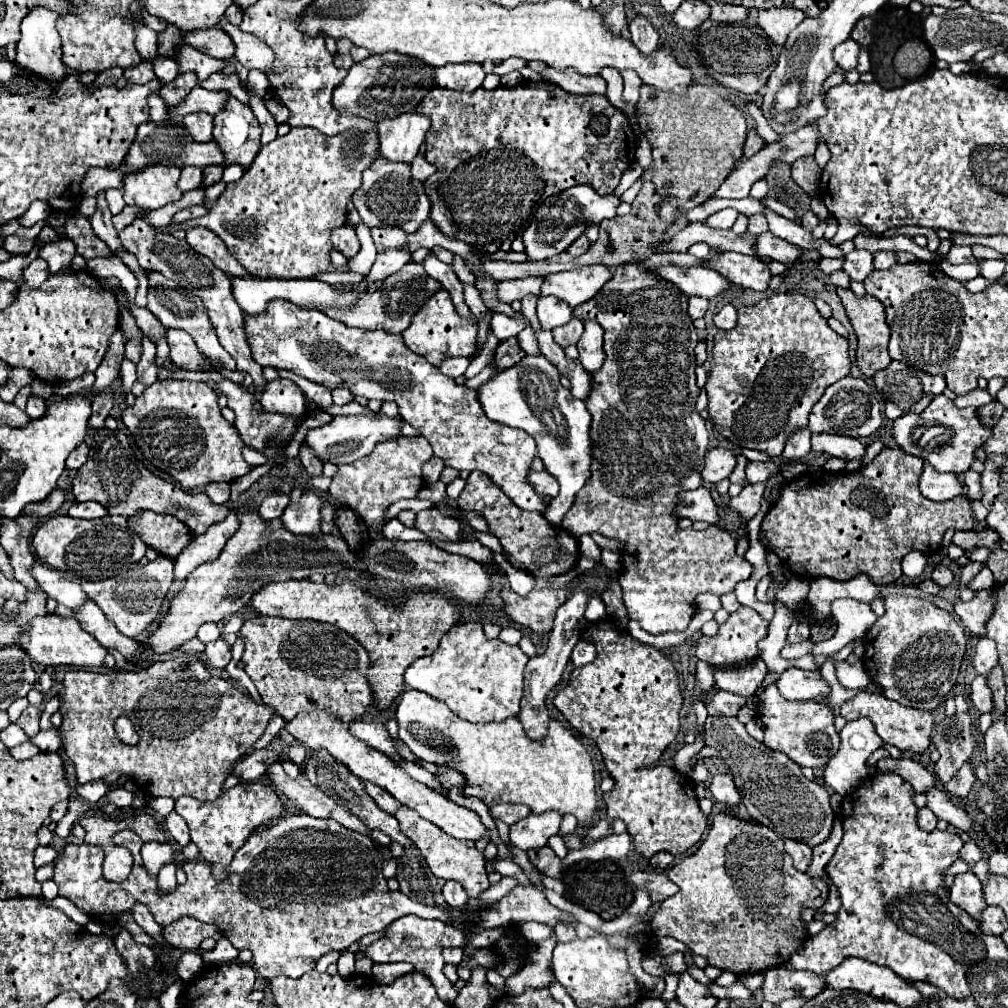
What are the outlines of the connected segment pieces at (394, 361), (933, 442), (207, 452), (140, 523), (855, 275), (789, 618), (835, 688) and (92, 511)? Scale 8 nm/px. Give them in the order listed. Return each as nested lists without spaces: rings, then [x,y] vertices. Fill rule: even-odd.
[[[275,298],[261,314],[245,314],[245,336],[257,364],[279,370],[291,370],[329,390],[347,388],[353,396],[367,400],[393,400],[401,416],[417,428],[433,446],[435,456],[455,470],[485,472],[519,508],[545,512],[547,504],[527,482],[531,460],[535,458],[533,438],[517,428],[509,428],[485,418],[477,400],[477,390],[455,384],[443,376],[425,358],[413,354],[399,334],[383,334],[383,330],[367,332],[349,328],[323,314],[293,306]]]
[[[943,394],[933,398],[933,402],[921,414],[905,414],[893,424],[893,438],[907,454],[923,458],[939,472],[953,474],[967,472],[975,460],[975,450],[981,448],[991,436],[991,428],[981,422],[977,408],[969,406],[961,410]]]
[[[157,380],[135,398],[133,406],[123,410],[121,420],[129,428],[143,456],[189,492],[211,482],[231,482],[251,470],[241,456],[245,444],[235,426],[221,416],[217,400],[217,392],[205,382]]]
[[[143,512],[129,520],[129,526],[141,536],[141,540],[167,558],[177,558],[177,554],[191,542],[191,530],[173,516],[163,516],[155,512]]]
[[[853,250],[845,256],[843,270],[851,276],[851,280],[863,282],[875,268],[873,268],[873,254],[867,250]]]
[[[777,606],[775,608],[775,618],[769,624],[769,632],[759,642],[759,652],[761,652],[761,658],[765,660],[765,664],[769,666],[769,672],[783,674],[789,666],[797,666],[809,671],[820,669],[820,666],[815,664],[812,654],[804,656],[802,661],[789,661],[781,658],[781,650],[787,642],[787,630],[793,624],[793,620],[795,620],[795,614],[789,608]]]
[[[831,672],[831,676],[827,676],[827,680],[833,682],[833,684],[831,684],[831,696],[829,696],[827,700],[823,700],[823,702],[825,702],[827,706],[831,706],[831,708],[833,708],[833,706],[841,706],[845,700],[849,700],[851,696],[857,694],[857,690],[853,690],[853,692],[851,692],[851,690],[843,690],[841,684],[839,684],[837,680],[833,680],[833,678],[835,678],[835,676],[833,676],[833,672]]]
[[[75,502],[75,504],[69,508],[69,516],[95,520],[95,518],[107,516],[107,510],[105,510],[105,506],[101,506],[99,502],[83,502],[83,504],[77,504],[77,502]]]

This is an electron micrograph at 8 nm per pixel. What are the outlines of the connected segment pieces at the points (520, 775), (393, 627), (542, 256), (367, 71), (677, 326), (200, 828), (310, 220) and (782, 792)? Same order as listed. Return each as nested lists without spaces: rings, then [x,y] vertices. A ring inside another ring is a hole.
[[[407,688],[401,694],[401,702],[397,706],[395,718],[399,722],[401,740],[409,746],[409,750],[419,760],[425,760],[437,766],[449,766],[465,776],[465,796],[475,796],[483,800],[487,806],[495,806],[501,802],[527,804],[533,814],[541,814],[545,810],[557,810],[561,814],[573,814],[579,820],[579,824],[589,822],[591,816],[595,814],[597,796],[595,796],[595,772],[593,772],[591,756],[585,750],[585,746],[573,736],[573,732],[567,730],[557,720],[549,722],[547,738],[537,742],[525,734],[517,716],[507,718],[503,722],[471,724],[453,716],[445,702],[411,688]]]
[[[287,580],[271,582],[253,594],[251,606],[255,612],[265,616],[281,618],[311,618],[333,624],[353,636],[369,652],[371,668],[367,672],[369,686],[375,696],[379,710],[389,710],[395,698],[405,690],[403,674],[411,662],[425,654],[433,654],[441,636],[455,624],[461,622],[459,606],[437,592],[413,592],[403,600],[381,600],[369,596],[365,588],[343,582],[339,586],[327,586],[325,582],[311,580]]]
[[[581,184],[581,186],[573,186],[569,190],[563,190],[559,194],[555,194],[553,198],[547,198],[539,210],[535,212],[531,224],[527,226],[527,230],[523,232],[523,244],[525,244],[525,254],[531,262],[539,262],[539,260],[547,260],[555,254],[565,252],[583,232],[587,226],[591,224],[599,224],[605,218],[615,218],[615,210],[619,206],[621,198],[617,198],[615,194],[609,196],[599,196],[591,186]]]
[[[375,54],[357,62],[349,68],[347,78],[333,92],[333,106],[339,112],[351,112],[363,116],[371,122],[381,122],[383,118],[395,118],[405,112],[413,112],[427,90],[435,84],[435,68],[417,58],[407,58],[409,66],[405,66],[403,54]]]
[[[627,264],[627,266],[617,266],[615,268],[615,274],[613,278],[605,284],[605,288],[599,290],[599,294],[595,298],[591,298],[589,302],[577,306],[573,310],[573,316],[577,316],[579,320],[597,320],[603,330],[607,332],[607,346],[605,346],[605,354],[607,354],[607,360],[615,360],[615,366],[601,366],[601,370],[597,370],[597,374],[591,374],[591,390],[585,398],[585,406],[587,410],[591,412],[593,420],[591,420],[591,478],[589,482],[581,488],[581,492],[575,496],[575,502],[571,506],[571,510],[565,514],[561,526],[573,534],[575,538],[579,538],[581,534],[591,534],[591,532],[599,532],[601,536],[605,538],[613,538],[613,540],[619,540],[625,544],[623,553],[621,555],[622,567],[621,574],[619,574],[619,584],[623,588],[623,604],[627,608],[627,614],[631,620],[637,620],[641,624],[643,630],[647,630],[649,634],[661,634],[661,632],[681,632],[687,628],[689,620],[693,618],[693,612],[695,612],[695,598],[697,594],[701,592],[711,592],[715,596],[721,596],[721,594],[727,594],[727,592],[733,592],[735,590],[735,584],[741,582],[741,580],[747,580],[753,572],[753,566],[735,554],[735,540],[727,534],[726,530],[717,528],[716,526],[709,526],[702,531],[696,531],[694,529],[687,528],[681,530],[679,528],[679,518],[675,518],[675,508],[679,504],[679,492],[683,490],[695,490],[703,484],[701,480],[701,470],[703,470],[703,460],[705,460],[705,452],[709,450],[709,438],[707,438],[707,426],[705,426],[705,420],[699,416],[699,412],[695,410],[695,402],[697,402],[697,396],[699,396],[699,388],[695,384],[695,326],[693,326],[693,320],[687,316],[687,296],[681,294],[671,282],[665,282],[655,286],[655,290],[649,288],[651,280],[657,280],[657,274],[649,274],[651,268],[643,268],[639,264]],[[649,324],[653,324],[655,332],[653,336],[663,336],[669,334],[671,340],[669,342],[653,342],[649,340]]]
[[[247,782],[247,786],[237,784],[225,790],[213,802],[201,802],[201,800],[195,800],[193,796],[181,796],[175,802],[175,812],[185,818],[189,826],[191,842],[197,844],[201,858],[211,864],[213,874],[217,878],[223,878],[227,866],[231,864],[233,854],[243,846],[249,834],[281,818],[285,812],[285,804],[281,802],[281,796],[277,794],[277,790],[273,790],[271,784]]]
[[[291,128],[287,136],[279,136],[259,150],[243,178],[227,184],[225,192],[203,218],[183,224],[169,224],[157,230],[171,234],[175,230],[191,230],[195,226],[209,228],[227,244],[229,252],[259,278],[269,274],[273,274],[273,278],[309,278],[313,274],[327,272],[331,266],[329,252],[333,248],[331,232],[347,222],[347,202],[361,186],[361,172],[371,166],[377,154],[377,132],[347,130],[345,134],[327,136],[313,128]]]
[[[697,662],[697,686],[707,694],[707,724],[705,724],[705,746],[719,750],[719,756],[727,762],[729,774],[733,776],[737,790],[741,792],[743,804],[747,806],[751,818],[773,832],[777,832],[783,840],[799,840],[809,846],[817,846],[825,842],[833,828],[833,810],[829,804],[829,790],[815,782],[807,780],[801,768],[789,760],[785,754],[769,750],[763,742],[753,740],[745,724],[737,720],[737,712],[745,706],[745,698],[739,694],[731,694],[725,690],[711,692],[715,684],[713,668],[707,662]]]

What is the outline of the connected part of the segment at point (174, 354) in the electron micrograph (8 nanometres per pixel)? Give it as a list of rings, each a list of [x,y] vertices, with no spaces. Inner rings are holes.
[[[167,330],[167,342],[171,348],[171,360],[183,368],[183,370],[221,370],[223,366],[217,366],[217,362],[209,362],[201,350],[197,350],[197,344],[193,342],[191,334],[183,330]]]

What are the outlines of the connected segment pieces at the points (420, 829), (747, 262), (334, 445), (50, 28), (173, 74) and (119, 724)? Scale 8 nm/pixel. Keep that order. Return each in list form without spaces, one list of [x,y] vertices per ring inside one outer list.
[[[401,806],[397,810],[397,820],[401,824],[401,832],[415,842],[415,846],[421,850],[425,862],[429,864],[431,872],[437,876],[437,878],[443,878],[443,880],[457,880],[461,882],[461,886],[465,886],[465,892],[469,898],[477,898],[477,894],[485,892],[489,888],[489,880],[487,880],[487,870],[485,870],[485,856],[483,852],[479,852],[475,848],[475,842],[461,842],[449,834],[445,834],[441,828],[433,826],[431,822],[423,820],[417,812],[409,810],[407,806]]]
[[[721,252],[719,256],[713,256],[707,266],[725,274],[733,284],[751,288],[757,292],[767,290],[769,280],[773,276],[769,266],[761,258],[745,256],[745,254],[737,254],[737,252]]]
[[[367,412],[367,414],[357,414],[357,416],[335,416],[329,424],[309,430],[305,444],[319,456],[321,462],[331,460],[333,464],[349,464],[363,456],[369,456],[375,444],[385,442],[389,438],[399,438],[401,426],[403,426],[401,416],[389,418],[383,412],[377,412],[377,414]]]
[[[37,6],[33,8],[21,22],[21,38],[17,42],[17,58],[15,62],[25,68],[31,70],[35,74],[39,74],[45,80],[61,80],[67,74],[67,68],[61,62],[61,38],[57,34],[55,22],[59,20],[59,14],[45,8],[45,6]]]
[[[155,56],[153,58],[153,70],[157,74],[159,80],[163,82],[171,82],[179,76],[179,66],[173,58],[161,58],[161,56]]]
[[[125,716],[115,720],[115,734],[125,744],[137,744],[139,742],[139,734],[137,734],[133,722],[129,718],[125,718]]]

